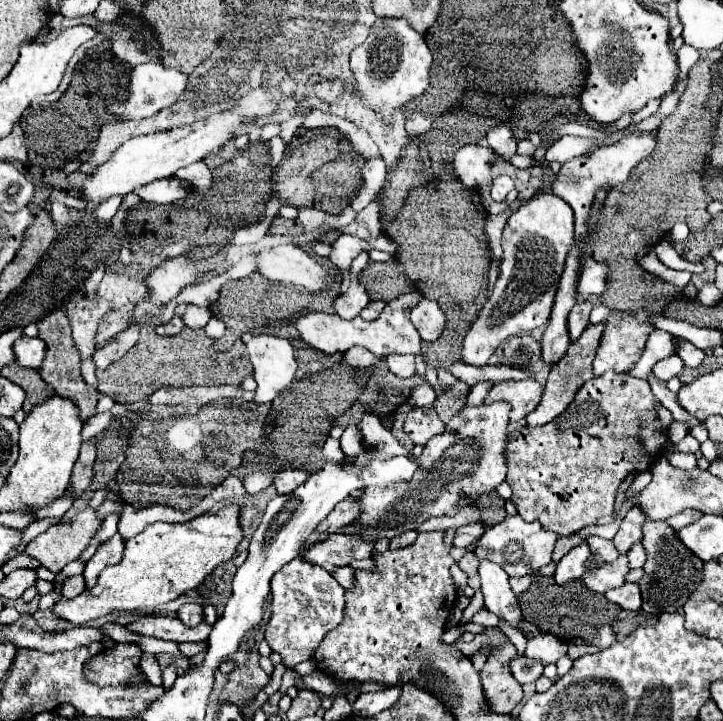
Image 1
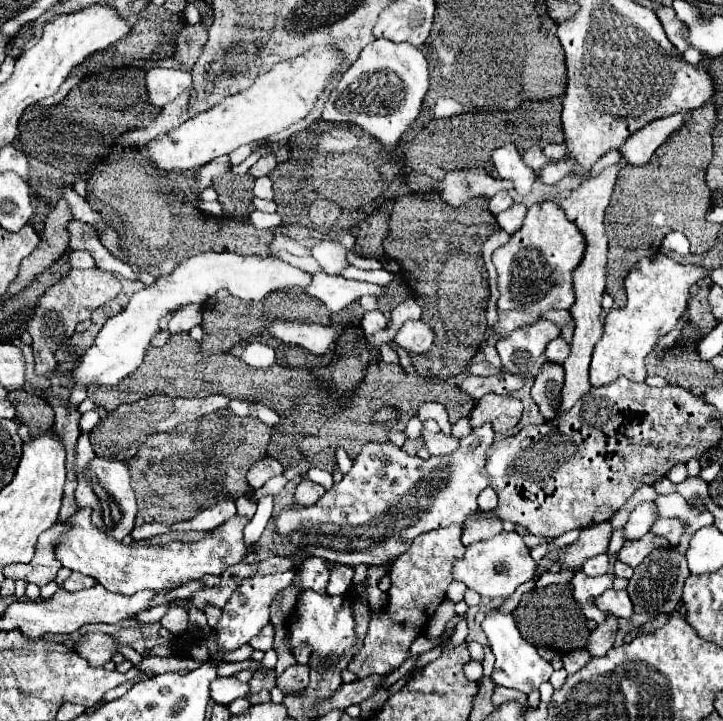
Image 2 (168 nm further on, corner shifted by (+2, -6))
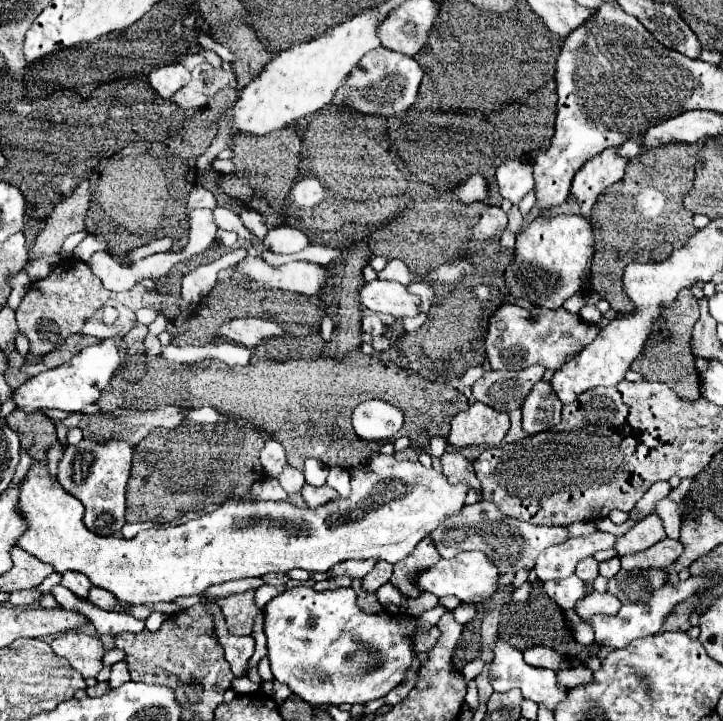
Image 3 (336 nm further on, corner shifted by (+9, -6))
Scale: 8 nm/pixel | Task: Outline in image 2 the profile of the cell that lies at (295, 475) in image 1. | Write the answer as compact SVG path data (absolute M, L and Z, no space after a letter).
M303 479L303 481L295 487L293 499L295 499L295 503L299 503L301 507L307 507L307 505L317 503L317 499L319 499L323 493L325 493L323 485L313 483L313 481L309 481L309 479Z

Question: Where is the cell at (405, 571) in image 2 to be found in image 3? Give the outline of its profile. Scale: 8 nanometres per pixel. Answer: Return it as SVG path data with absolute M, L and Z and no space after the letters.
M424 537L424 539L418 543L418 547L414 547L414 551L412 551L406 559L402 559L402 561L398 561L398 563L394 565L394 573L392 573L392 579L390 579L390 581L392 581L404 595L408 595L408 597L418 597L420 591L418 591L416 585L410 581L410 577L416 575L416 573L420 573L420 571L426 569L426 567L432 567L432 565L438 563L438 561L440 561L440 555L438 555L434 543L432 543L428 537Z

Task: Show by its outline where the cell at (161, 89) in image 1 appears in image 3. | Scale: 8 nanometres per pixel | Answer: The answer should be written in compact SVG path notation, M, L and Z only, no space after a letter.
M172 63L154 69L148 75L148 81L158 91L160 97L170 99L178 89L182 89L190 81L190 71L180 63Z

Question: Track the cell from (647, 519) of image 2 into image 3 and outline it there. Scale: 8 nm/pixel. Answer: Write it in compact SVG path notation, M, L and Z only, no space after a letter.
M596 531L586 537L572 537L562 545L548 547L536 557L534 573L538 581L550 581L550 579L566 579L574 573L574 567L580 559L594 555L602 549L612 549L616 543L616 537L604 531Z

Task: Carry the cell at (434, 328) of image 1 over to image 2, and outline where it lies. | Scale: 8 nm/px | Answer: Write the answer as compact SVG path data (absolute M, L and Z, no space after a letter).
M409 319L397 333L395 339L403 349L415 353L427 353L433 347L435 331L421 319Z

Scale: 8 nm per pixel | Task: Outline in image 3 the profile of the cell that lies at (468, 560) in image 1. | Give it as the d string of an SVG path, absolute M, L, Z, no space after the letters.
M458 605L452 613L454 613L458 623L466 625L466 623L470 623L476 617L476 607L472 607L472 605Z

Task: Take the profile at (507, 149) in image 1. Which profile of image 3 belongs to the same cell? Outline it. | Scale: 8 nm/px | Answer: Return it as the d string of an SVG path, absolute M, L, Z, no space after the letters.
M508 159L496 169L496 181L498 181L500 195L512 201L514 205L518 205L522 197L534 189L532 165L516 159Z

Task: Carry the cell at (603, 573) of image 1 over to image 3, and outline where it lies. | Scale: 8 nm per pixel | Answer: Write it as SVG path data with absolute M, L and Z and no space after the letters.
M570 575L560 581L546 581L544 593L550 599L554 599L564 611L568 611L568 609L574 609L574 603L586 595L586 587L582 579L578 579L576 575Z

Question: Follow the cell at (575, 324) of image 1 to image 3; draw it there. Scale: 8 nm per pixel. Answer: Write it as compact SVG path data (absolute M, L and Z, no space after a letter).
M534 365L524 371L488 371L474 385L472 395L476 401L500 411L510 413L522 407L532 387L542 379L544 367Z

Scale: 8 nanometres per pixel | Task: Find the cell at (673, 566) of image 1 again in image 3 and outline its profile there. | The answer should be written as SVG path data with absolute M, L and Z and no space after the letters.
M620 569L612 579L608 579L608 593L618 597L622 603L642 603L662 585L664 585L664 571Z

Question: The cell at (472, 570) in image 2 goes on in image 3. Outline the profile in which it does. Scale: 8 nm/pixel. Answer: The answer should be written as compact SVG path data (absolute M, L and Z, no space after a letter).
M466 551L466 553L458 553L452 559L440 559L438 565L428 567L426 571L420 571L414 577L414 585L418 587L418 591L432 593L436 597L454 595L460 601L468 601L478 595L488 597L488 595L496 593L498 591L496 581L498 581L498 567L492 561L488 561L480 551Z

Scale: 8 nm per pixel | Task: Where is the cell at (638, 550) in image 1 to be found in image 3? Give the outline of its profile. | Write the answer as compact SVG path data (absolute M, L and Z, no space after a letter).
M612 557L612 559L602 561L602 563L598 565L598 573L600 573L602 577L606 577L606 579L614 577L618 571L620 571L620 557Z

